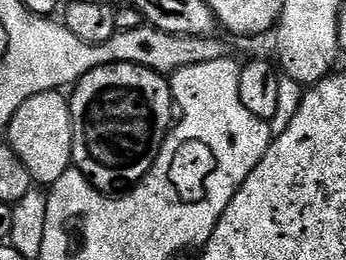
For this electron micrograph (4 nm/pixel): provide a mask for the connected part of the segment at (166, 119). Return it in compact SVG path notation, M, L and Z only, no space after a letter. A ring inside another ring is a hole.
M107 65L106 67L98 67L94 71L90 71L84 78L76 82L70 93L68 106L72 116L72 164L75 168L82 171L82 175L86 175L86 179L95 189L99 189L105 195L111 194L113 191L127 190L129 187L137 185L148 174L150 167L156 162L161 145L168 138L168 130L174 124L174 102L172 100L172 87L169 78L141 65Z

